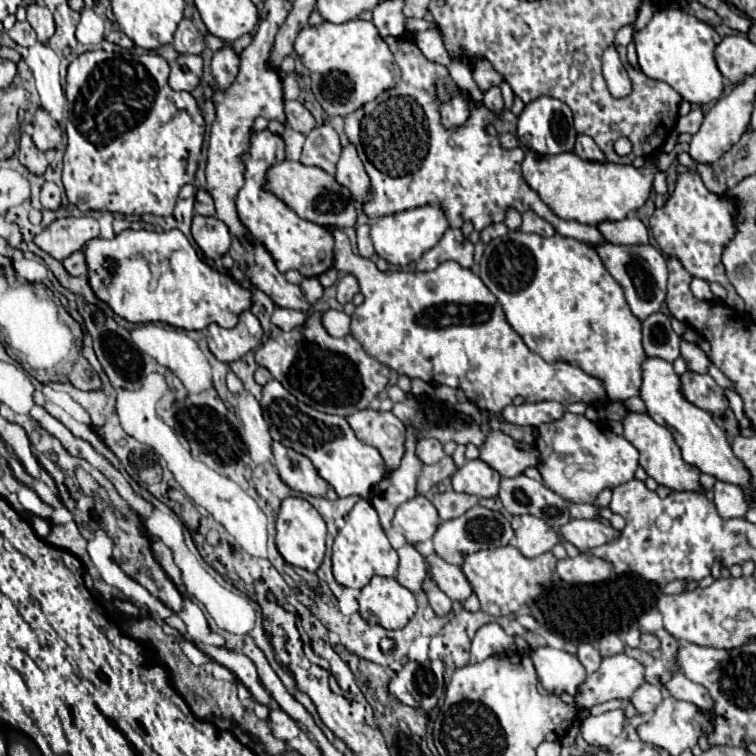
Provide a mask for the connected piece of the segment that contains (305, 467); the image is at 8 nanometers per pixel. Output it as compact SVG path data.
M273 442L273 456L275 456L275 466L279 470L279 476L291 488L311 496L323 496L327 492L329 484L317 474L309 458L297 454L291 448L285 448L279 442Z

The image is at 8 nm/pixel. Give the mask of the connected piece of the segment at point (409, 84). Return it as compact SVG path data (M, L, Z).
M409 38L397 40L393 56L401 66L401 82L345 116L345 134L349 142L355 144L371 178L373 200L363 204L371 220L425 204L437 204L451 228L461 228L463 222L471 222L475 230L481 232L489 224L505 222L507 210L515 208L519 214L535 210L535 214L545 218L561 236L591 246L605 242L599 228L555 216L523 182L521 162L525 152L521 148L507 150L497 136L487 134L485 126L493 122L493 116L485 106L479 108L471 104L471 116L461 130L445 130L441 126L437 100L447 98L457 88L445 66L429 62Z

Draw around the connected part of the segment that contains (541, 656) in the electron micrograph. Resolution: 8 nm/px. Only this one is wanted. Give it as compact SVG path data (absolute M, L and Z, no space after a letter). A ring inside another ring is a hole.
M543 646L531 652L531 660L535 664L539 682L547 692L575 694L577 686L585 680L583 664L577 660L577 656L565 650Z

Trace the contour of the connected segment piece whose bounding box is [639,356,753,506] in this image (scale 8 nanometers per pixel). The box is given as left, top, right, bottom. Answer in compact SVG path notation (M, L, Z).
M647 356L643 360L643 384L641 384L641 400L647 406L647 414L661 426L665 426L673 438L677 440L683 460L687 464L697 466L701 472L711 474L723 482L731 482L731 484L739 484L747 496L749 506L753 504L753 490L747 486L749 482L749 472L745 470L745 466L735 458L735 454L731 452L731 446L723 434L723 430L715 424L713 416L707 414L705 410L699 410L693 402L687 402L687 398L683 398L683 388L681 388L681 380L673 370L673 364L663 362L663 358L651 358Z

